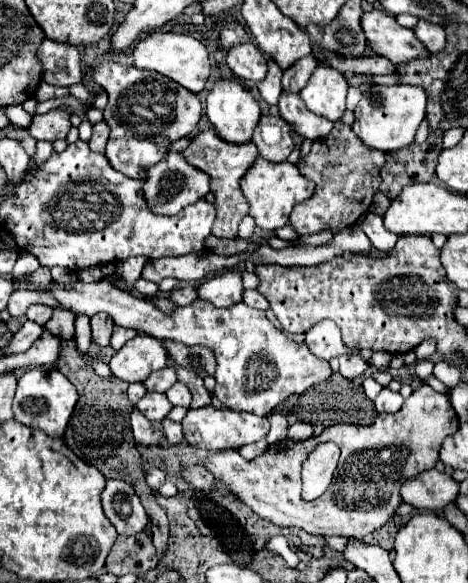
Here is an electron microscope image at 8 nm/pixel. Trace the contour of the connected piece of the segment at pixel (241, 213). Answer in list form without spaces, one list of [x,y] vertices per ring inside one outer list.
[[[205,129],[205,131],[197,133],[191,139],[189,147],[183,151],[185,161],[189,165],[193,165],[195,169],[207,173],[211,179],[211,193],[215,195],[215,211],[217,211],[217,217],[213,223],[215,237],[223,237],[223,239],[237,237],[237,227],[249,209],[249,203],[245,201],[243,193],[241,193],[239,179],[253,165],[257,155],[259,153],[257,153],[257,149],[253,149],[253,143],[249,143],[249,145],[225,145],[225,141],[221,141],[213,129]]]

